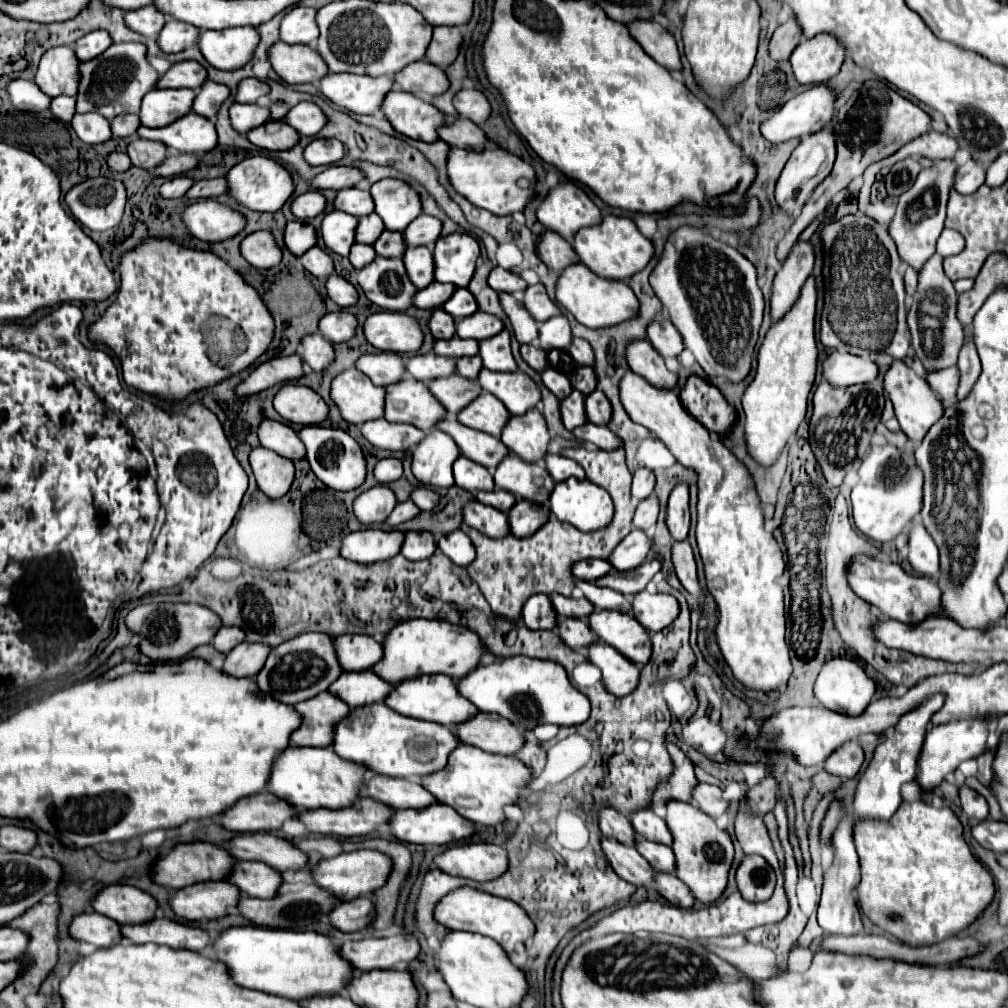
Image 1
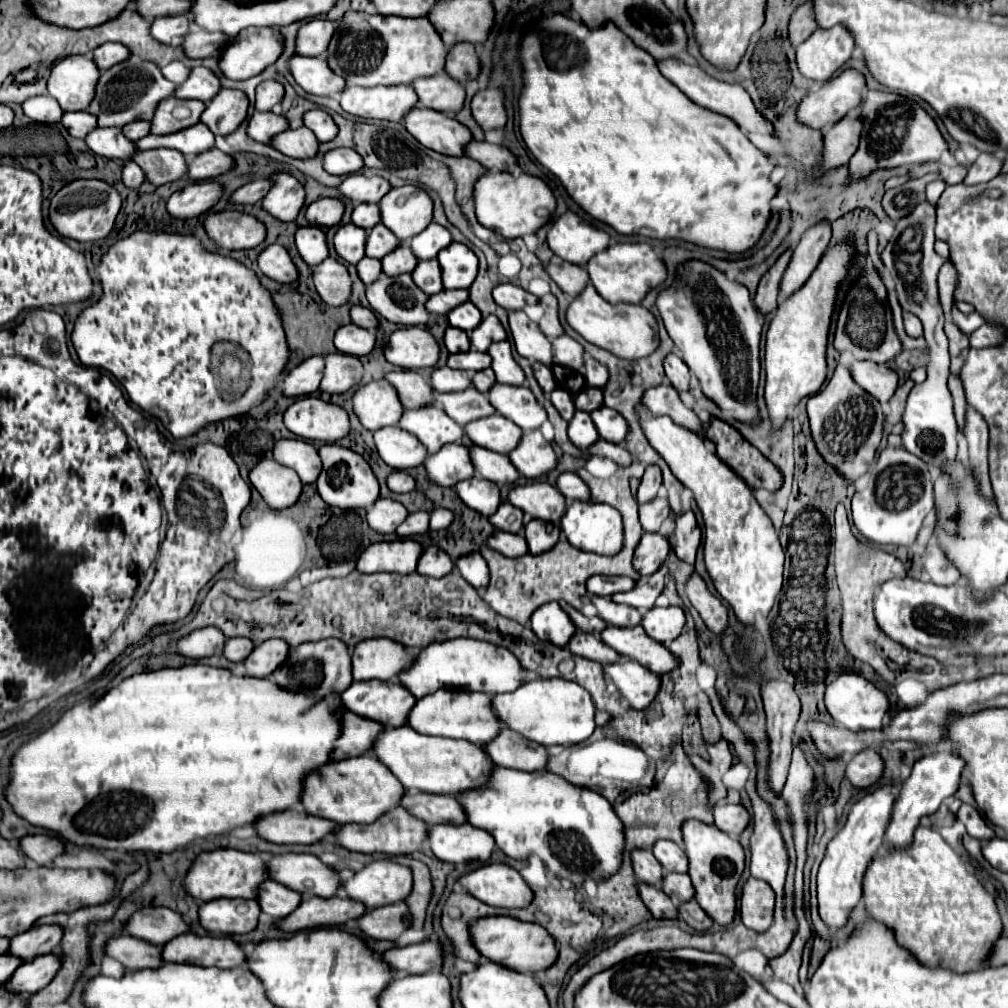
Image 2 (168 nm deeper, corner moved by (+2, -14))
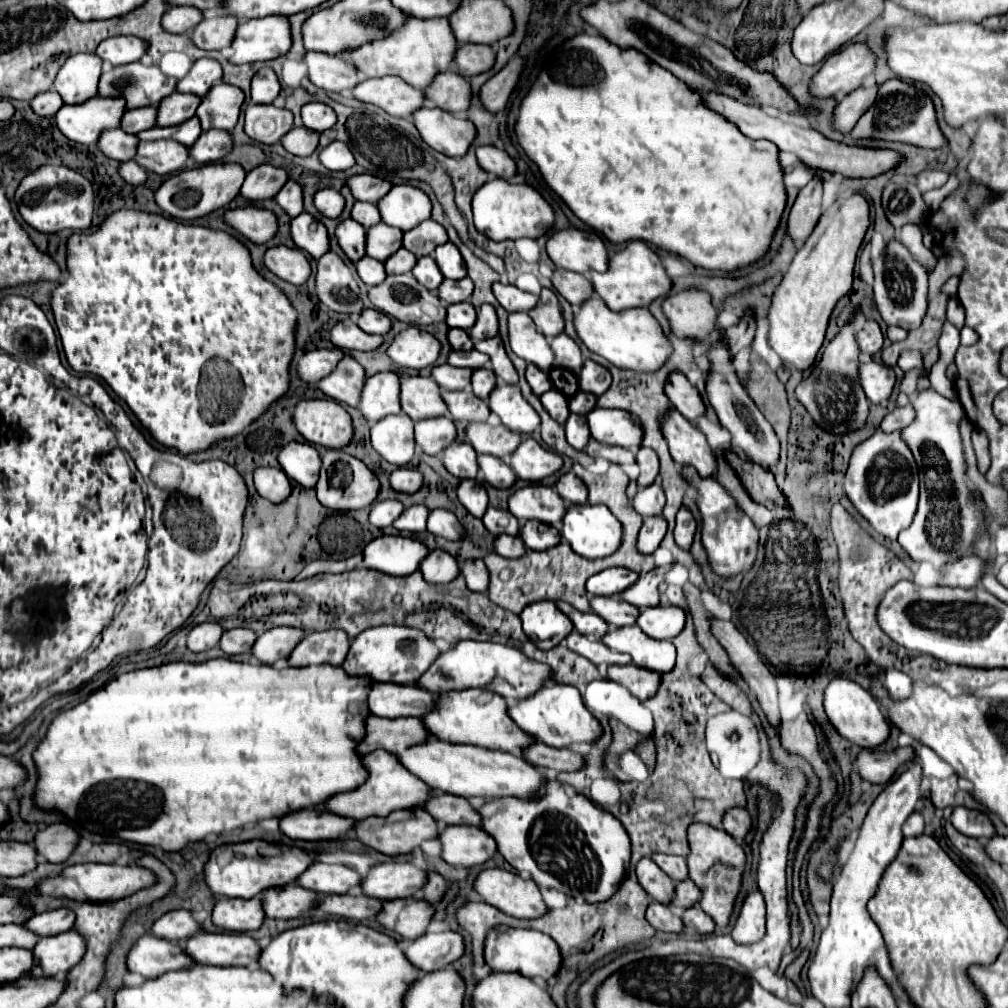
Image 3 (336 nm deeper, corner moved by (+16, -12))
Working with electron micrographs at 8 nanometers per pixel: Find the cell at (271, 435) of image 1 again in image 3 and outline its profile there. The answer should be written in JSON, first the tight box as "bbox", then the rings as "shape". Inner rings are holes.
{"bbox":[278,441,322,487],"shape":[[[292,441],[284,445],[284,449],[280,449],[278,461],[284,473],[302,487],[314,487],[318,483],[322,459],[314,445]]]}

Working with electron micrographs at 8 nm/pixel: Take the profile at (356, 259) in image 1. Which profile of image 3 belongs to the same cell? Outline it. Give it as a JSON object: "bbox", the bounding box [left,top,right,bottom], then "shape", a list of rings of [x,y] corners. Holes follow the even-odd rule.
{"bbox":[356,257,386,287],"shape":[[[362,257],[358,263],[356,263],[356,269],[358,269],[358,275],[360,279],[374,287],[374,285],[380,285],[384,279],[386,279],[386,269],[384,269],[384,263],[372,259],[372,257]]]}

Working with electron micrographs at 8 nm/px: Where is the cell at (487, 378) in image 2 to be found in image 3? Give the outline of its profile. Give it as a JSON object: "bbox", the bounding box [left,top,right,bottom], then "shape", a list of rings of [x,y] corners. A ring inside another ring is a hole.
{"bbox":[472,369,496,399],"shape":[[[476,369],[472,373],[472,391],[480,399],[488,399],[492,389],[496,387],[496,375],[492,369]]]}

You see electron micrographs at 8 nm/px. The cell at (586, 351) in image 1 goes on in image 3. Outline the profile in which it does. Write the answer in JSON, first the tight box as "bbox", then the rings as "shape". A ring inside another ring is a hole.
{"bbox":[580,361,612,395],"shape":[[[594,361],[584,363],[582,373],[580,373],[580,389],[582,391],[600,395],[600,393],[608,391],[610,383],[612,383],[612,375],[610,375],[610,371],[606,367],[602,367],[602,365],[594,363]]]}

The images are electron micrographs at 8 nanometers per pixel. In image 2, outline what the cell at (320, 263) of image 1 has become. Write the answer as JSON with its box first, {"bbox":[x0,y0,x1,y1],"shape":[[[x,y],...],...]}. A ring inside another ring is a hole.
{"bbox":[312,257,352,307],"shape":[[[328,257],[320,265],[312,267],[312,277],[314,277],[316,291],[328,305],[336,307],[348,301],[352,279],[342,263]]]}

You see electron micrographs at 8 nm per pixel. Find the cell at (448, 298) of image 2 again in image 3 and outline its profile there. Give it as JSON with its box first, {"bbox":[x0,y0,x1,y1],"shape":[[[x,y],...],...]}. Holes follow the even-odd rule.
{"bbox":[438,277,474,303],"shape":[[[464,277],[460,281],[450,281],[450,279],[444,279],[442,285],[438,287],[438,295],[442,297],[442,301],[448,301],[448,303],[462,303],[462,301],[468,301],[470,295],[474,291],[474,283]]]}

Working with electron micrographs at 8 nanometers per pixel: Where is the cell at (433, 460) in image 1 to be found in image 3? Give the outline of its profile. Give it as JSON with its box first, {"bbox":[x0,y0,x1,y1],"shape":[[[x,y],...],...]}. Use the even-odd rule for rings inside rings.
{"bbox":[442,443,478,479],"shape":[[[452,443],[444,453],[442,453],[442,463],[446,469],[460,477],[460,479],[476,479],[478,475],[478,461],[476,461],[476,451],[468,443]]]}

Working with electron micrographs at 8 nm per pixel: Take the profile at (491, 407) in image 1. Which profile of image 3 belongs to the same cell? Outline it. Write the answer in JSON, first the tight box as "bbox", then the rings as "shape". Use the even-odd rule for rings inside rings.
{"bbox":[466,423,522,459],"shape":[[[470,423],[466,429],[468,443],[482,455],[496,455],[500,459],[508,459],[514,449],[522,443],[522,435],[510,431],[504,425],[492,427],[488,423]]]}

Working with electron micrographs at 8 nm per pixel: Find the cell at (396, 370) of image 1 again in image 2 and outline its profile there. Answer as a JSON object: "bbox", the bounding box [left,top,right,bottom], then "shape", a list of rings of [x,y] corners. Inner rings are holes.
{"bbox":[384,371,432,409],"shape":[[[390,371],[384,375],[384,381],[396,389],[398,399],[406,409],[420,407],[422,403],[432,403],[430,385],[416,371]]]}

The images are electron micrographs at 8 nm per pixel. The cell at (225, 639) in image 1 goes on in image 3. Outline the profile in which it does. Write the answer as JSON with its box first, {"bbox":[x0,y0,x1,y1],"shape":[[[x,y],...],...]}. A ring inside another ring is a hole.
{"bbox":[220,627,258,655],"shape":[[[238,627],[238,629],[230,629],[222,635],[220,639],[220,649],[228,655],[240,655],[240,653],[248,653],[254,643],[256,643],[258,635],[252,631],[252,629],[244,629],[244,627]]]}

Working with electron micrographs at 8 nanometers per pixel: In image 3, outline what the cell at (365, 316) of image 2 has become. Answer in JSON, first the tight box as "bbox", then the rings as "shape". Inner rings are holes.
{"bbox":[358,309,392,335],"shape":[[[364,309],[364,313],[358,319],[358,325],[360,325],[360,329],[364,329],[368,333],[378,333],[378,335],[386,335],[392,329],[388,315],[378,309]]]}

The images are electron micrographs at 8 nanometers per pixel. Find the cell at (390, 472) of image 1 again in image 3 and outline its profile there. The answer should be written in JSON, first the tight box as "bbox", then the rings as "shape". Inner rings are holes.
{"bbox":[390,467,424,493],"shape":[[[398,467],[398,469],[390,475],[390,485],[392,485],[392,489],[396,489],[396,491],[400,491],[400,493],[416,493],[418,489],[422,489],[424,477],[422,477],[422,473],[416,471],[416,469]]]}

